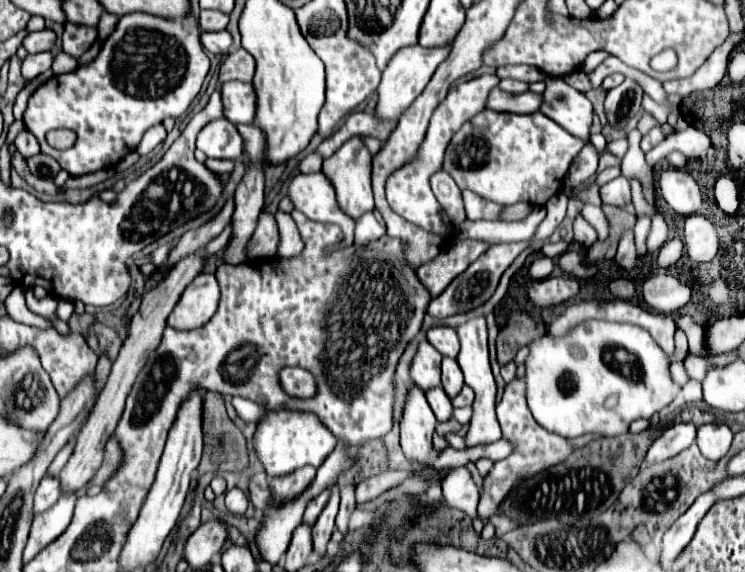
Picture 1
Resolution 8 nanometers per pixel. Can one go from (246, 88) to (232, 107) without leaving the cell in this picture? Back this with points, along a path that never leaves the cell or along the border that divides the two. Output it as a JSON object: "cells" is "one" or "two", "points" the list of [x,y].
{"cells":"one","points":[[233,93]]}

